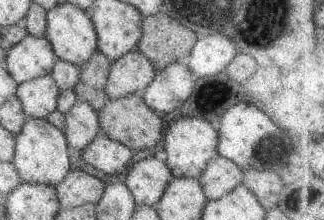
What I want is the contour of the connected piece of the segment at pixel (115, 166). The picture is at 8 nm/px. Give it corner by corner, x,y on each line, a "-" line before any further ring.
97,134
80,150
79,159
103,174
118,175
125,166
132,164
131,156
134,152
134,149
127,148
124,144
111,140
103,134

